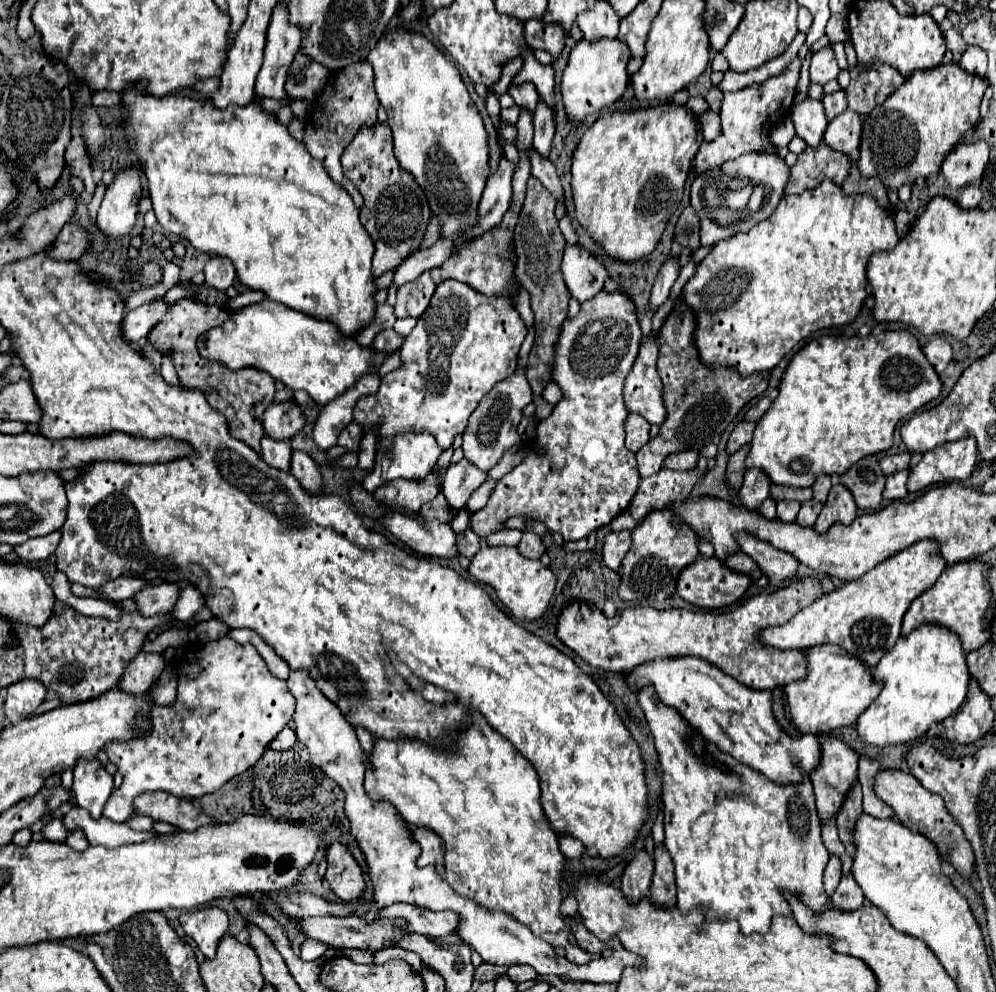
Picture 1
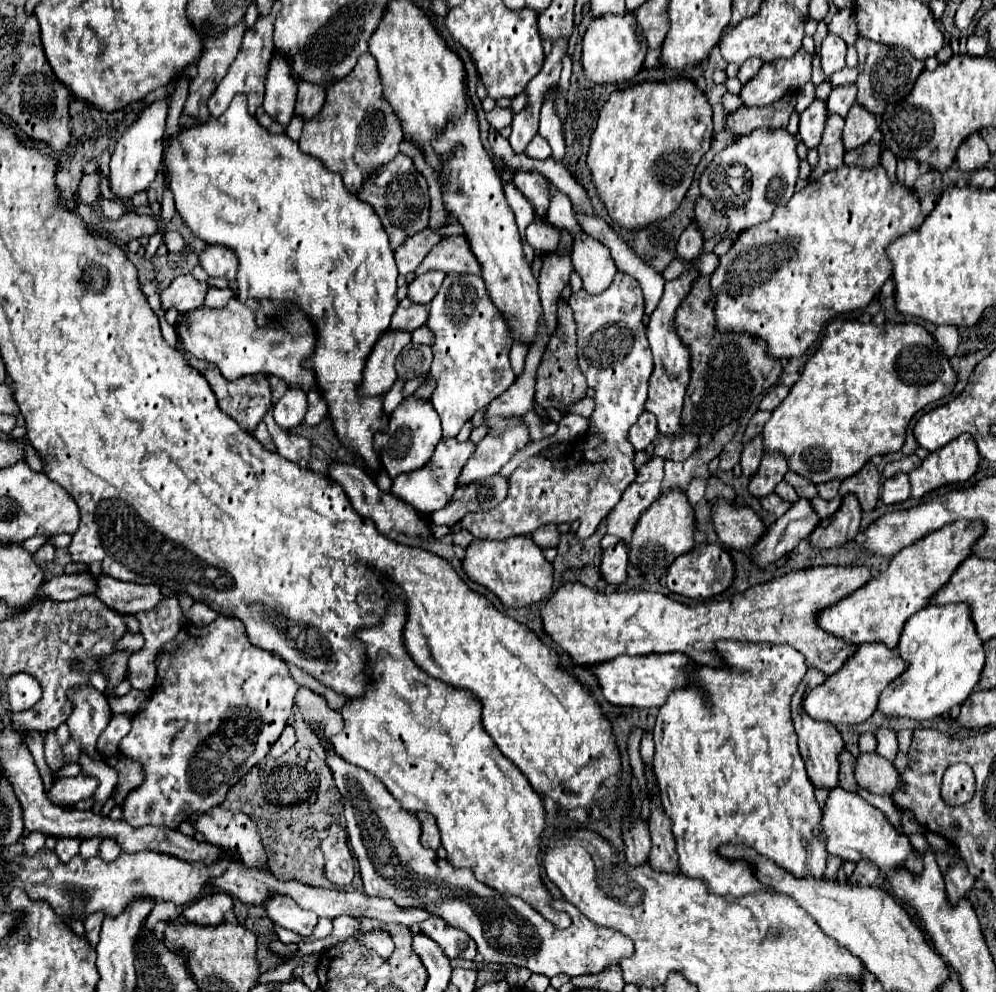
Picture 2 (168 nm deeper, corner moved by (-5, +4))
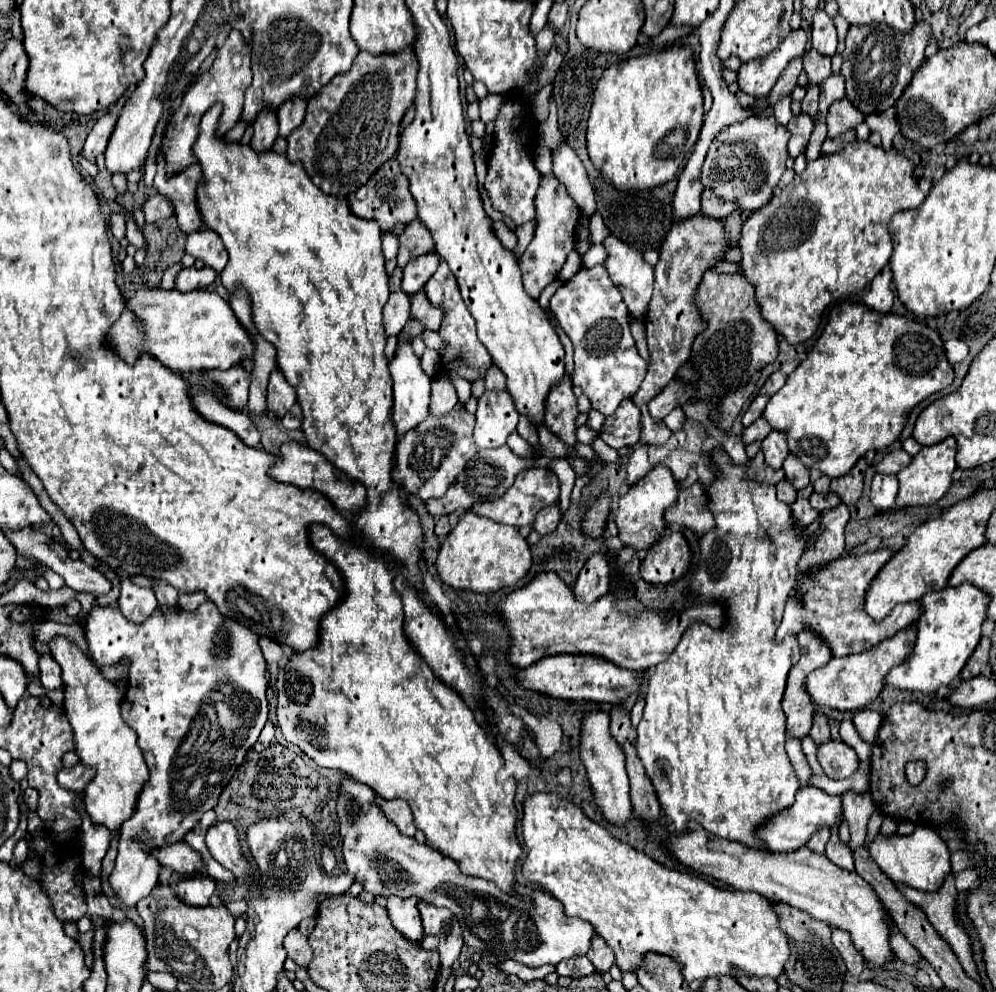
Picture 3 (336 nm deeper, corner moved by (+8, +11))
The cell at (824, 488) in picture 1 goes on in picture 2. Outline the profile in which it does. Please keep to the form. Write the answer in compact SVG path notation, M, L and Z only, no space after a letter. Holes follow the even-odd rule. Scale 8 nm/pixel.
M828 481L828 483L820 483L816 485L818 487L818 495L824 497L824 499L834 499L838 495L838 487L840 487L840 481Z

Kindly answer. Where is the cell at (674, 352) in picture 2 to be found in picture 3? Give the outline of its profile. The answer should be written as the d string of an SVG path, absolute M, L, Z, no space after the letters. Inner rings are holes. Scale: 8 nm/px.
M703 214L683 218L671 226L671 232L667 232L667 240L661 244L659 262L655 264L655 288L649 302L649 312L645 316L651 364L645 380L641 382L641 388L633 396L637 406L649 404L671 382L679 366L689 360L691 340L703 332L703 316L695 308L695 288L699 286L703 272L725 260L729 246L731 244L723 222Z

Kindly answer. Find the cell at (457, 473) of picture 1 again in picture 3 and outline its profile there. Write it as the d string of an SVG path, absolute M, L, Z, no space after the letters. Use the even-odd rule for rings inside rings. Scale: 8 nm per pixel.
M485 390L477 404L475 444L483 448L497 448L507 442L507 436L517 428L519 414L513 400L503 390Z

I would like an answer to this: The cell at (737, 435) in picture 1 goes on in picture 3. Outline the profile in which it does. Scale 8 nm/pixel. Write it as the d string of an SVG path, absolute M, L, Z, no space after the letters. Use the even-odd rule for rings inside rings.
M759 394L759 396L749 404L747 412L743 414L743 426L751 426L751 424L763 414L767 402L769 402L769 396L761 396L761 394Z

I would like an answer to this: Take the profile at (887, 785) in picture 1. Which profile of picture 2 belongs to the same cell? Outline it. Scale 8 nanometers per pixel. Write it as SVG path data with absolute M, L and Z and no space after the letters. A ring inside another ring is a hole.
M862 753L856 759L856 781L870 793L892 795L892 791L900 787L900 773L886 757L878 753Z

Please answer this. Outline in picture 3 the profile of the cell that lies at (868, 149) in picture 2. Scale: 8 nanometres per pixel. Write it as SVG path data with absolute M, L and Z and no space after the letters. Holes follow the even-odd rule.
M841 137L827 138L822 144L821 152L822 154L833 154L843 149L845 144Z

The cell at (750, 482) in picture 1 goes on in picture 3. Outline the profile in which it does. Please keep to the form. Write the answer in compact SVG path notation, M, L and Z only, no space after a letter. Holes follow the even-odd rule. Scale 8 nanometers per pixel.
M773 430L765 440L763 440L763 452L765 452L765 464L771 466L771 468L781 468L783 466L783 460L787 458L789 454L789 448L787 448L787 434L785 432L779 432L779 430Z

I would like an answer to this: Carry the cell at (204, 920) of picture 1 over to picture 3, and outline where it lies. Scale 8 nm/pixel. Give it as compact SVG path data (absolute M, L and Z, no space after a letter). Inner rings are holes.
M193 876L193 878L183 878L175 884L177 896L191 904L191 906L207 906L211 894L215 892L215 880L211 876Z

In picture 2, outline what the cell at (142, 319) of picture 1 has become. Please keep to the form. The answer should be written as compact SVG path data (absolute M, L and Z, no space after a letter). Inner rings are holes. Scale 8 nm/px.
M180 275L160 293L162 309L168 311L170 307L176 307L178 313L192 311L204 303L206 289L208 283L196 281L192 275Z

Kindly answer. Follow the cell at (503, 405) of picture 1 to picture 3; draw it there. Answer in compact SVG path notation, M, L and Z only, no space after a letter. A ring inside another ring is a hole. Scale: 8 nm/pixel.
M553 174L543 176L539 192L535 194L535 234L523 258L519 260L519 268L523 272L523 286L531 298L537 300L541 290L557 278L561 266L567 260L567 254L575 248L575 226L579 222L579 216L579 206L569 196L565 186Z

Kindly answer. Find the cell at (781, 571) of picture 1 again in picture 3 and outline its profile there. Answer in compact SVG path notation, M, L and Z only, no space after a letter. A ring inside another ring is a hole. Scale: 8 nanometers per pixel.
M695 482L693 486L679 492L677 502L665 512L667 526L679 524L689 528L695 534L709 532L715 526L713 514L707 510L707 496L703 496L703 484Z

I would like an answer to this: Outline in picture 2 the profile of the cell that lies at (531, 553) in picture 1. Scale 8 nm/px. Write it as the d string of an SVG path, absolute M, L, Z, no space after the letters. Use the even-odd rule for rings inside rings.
M544 525L544 527L538 527L530 537L532 537L532 541L534 541L538 547L546 549L546 547L556 547L556 545L558 545L560 533L558 533L556 525Z

